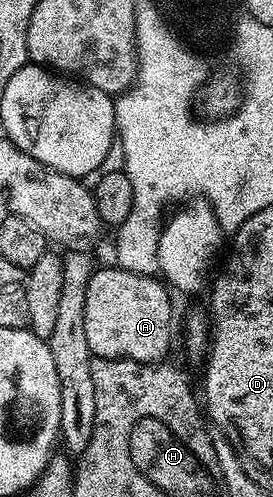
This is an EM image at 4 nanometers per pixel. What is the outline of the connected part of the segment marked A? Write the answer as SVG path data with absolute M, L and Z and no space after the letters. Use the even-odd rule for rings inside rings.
M111 267L111 269L95 268L94 274L88 279L88 295L84 295L84 332L88 335L88 347L91 354L96 357L107 357L108 359L132 359L140 363L158 363L163 360L162 357L170 349L170 295L166 281L157 276L149 277L143 273L133 273L127 269Z

